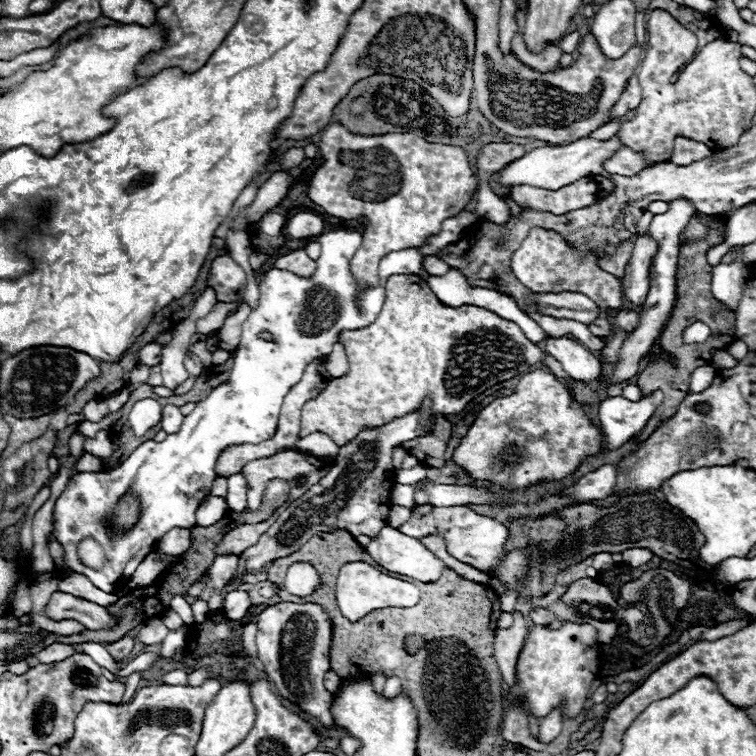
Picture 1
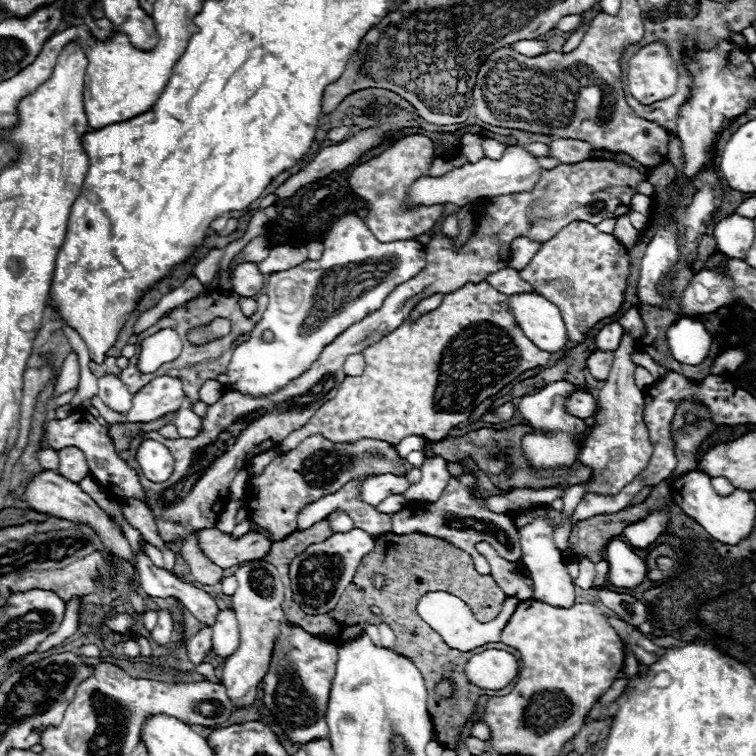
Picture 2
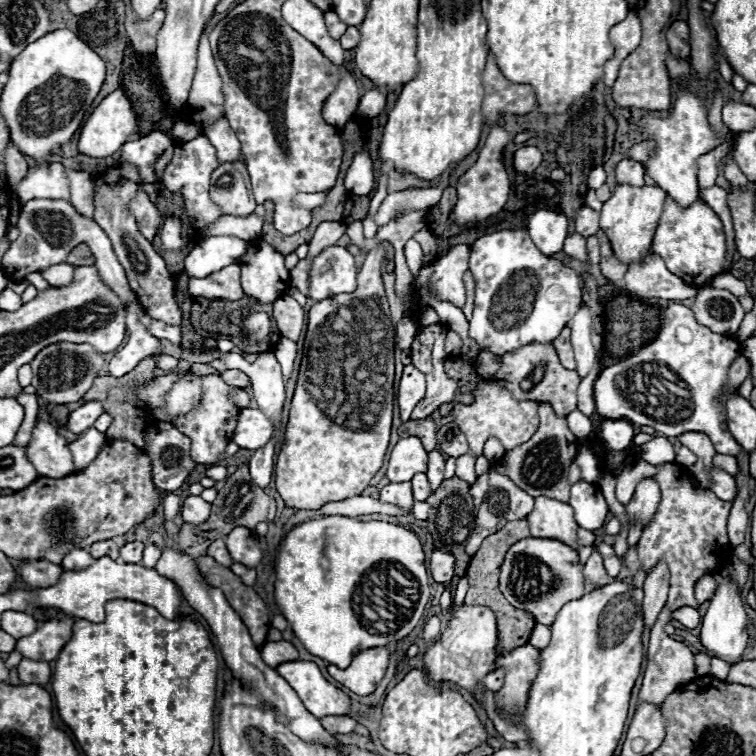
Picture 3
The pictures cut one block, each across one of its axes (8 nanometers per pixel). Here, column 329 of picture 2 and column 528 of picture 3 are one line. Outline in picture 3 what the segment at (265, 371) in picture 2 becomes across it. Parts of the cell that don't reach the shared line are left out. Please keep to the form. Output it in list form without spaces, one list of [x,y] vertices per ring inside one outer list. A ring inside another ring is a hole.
[[[526,228],[486,234],[470,248],[470,270],[476,280],[476,306],[470,318],[468,336],[476,340],[480,350],[502,356],[526,344],[556,340],[582,304],[578,274],[562,262],[544,256],[532,244]]]

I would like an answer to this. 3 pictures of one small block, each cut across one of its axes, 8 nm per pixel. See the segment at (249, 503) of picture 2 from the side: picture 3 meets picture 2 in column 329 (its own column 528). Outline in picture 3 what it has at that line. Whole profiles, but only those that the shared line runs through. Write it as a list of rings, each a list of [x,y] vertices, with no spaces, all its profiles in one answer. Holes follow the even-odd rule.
[[[540,402],[538,406],[538,414],[540,414],[540,426],[534,432],[534,436],[512,448],[506,450],[506,454],[492,464],[492,470],[506,474],[508,478],[512,478],[512,482],[522,488],[524,492],[528,492],[530,496],[538,498],[538,496],[548,496],[560,502],[568,502],[570,496],[570,482],[568,482],[568,468],[576,456],[578,444],[576,444],[576,436],[568,430],[566,418],[558,418],[550,406],[550,402]]]

